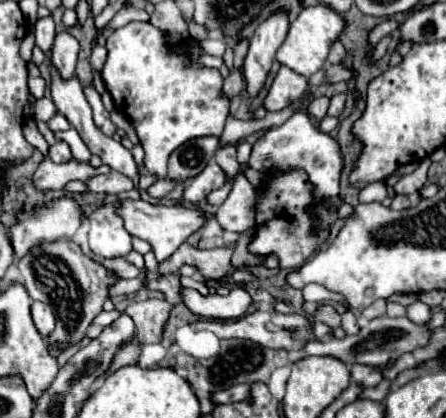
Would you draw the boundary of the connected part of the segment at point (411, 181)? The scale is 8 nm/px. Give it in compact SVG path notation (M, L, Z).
M426 158L422 160L422 162L419 162L418 169L416 169L414 173L404 175L404 177L394 185L396 193L416 193L416 191L420 191L427 181L427 173L430 165L430 158Z

